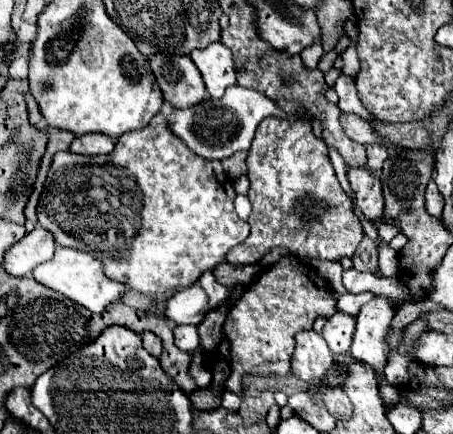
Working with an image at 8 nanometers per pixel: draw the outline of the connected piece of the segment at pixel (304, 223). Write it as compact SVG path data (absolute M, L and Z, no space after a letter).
M265 117L259 123L255 139L249 149L247 175L251 181L247 197L253 205L253 211L247 219L251 225L251 235L227 253L227 261L231 265L235 265L235 267L255 265L273 247L287 247L293 255L305 257L305 259L339 261L343 257L353 257L357 245L363 239L361 219L353 211L351 197L343 191L343 187L339 185L339 181L335 177L335 169L329 161L327 145L313 135L311 125L307 121Z

